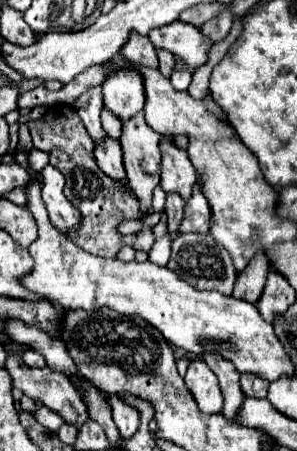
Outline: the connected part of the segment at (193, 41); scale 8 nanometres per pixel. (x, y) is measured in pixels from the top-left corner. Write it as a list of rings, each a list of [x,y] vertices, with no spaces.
[[[179,19],[165,25],[165,27],[155,27],[149,31],[149,39],[155,45],[155,49],[167,49],[171,51],[177,59],[185,61],[185,65],[191,71],[199,69],[199,51],[209,51],[211,41],[203,37],[205,33],[189,23],[181,23]]]

